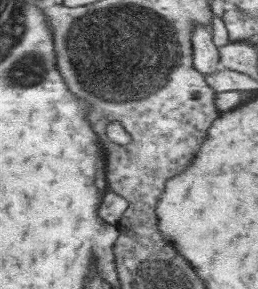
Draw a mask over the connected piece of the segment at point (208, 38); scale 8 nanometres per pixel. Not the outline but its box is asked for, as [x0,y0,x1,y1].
[194,25,221,75]

